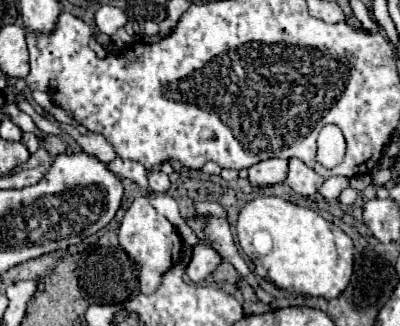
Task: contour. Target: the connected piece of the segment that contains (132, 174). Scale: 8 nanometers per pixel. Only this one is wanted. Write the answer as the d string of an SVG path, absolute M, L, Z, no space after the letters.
M116 158L114 162L108 164L108 168L120 176L120 178L128 178L132 182L138 182L142 188L148 186L146 182L146 168L138 162L132 162L132 160L122 160L122 158Z

